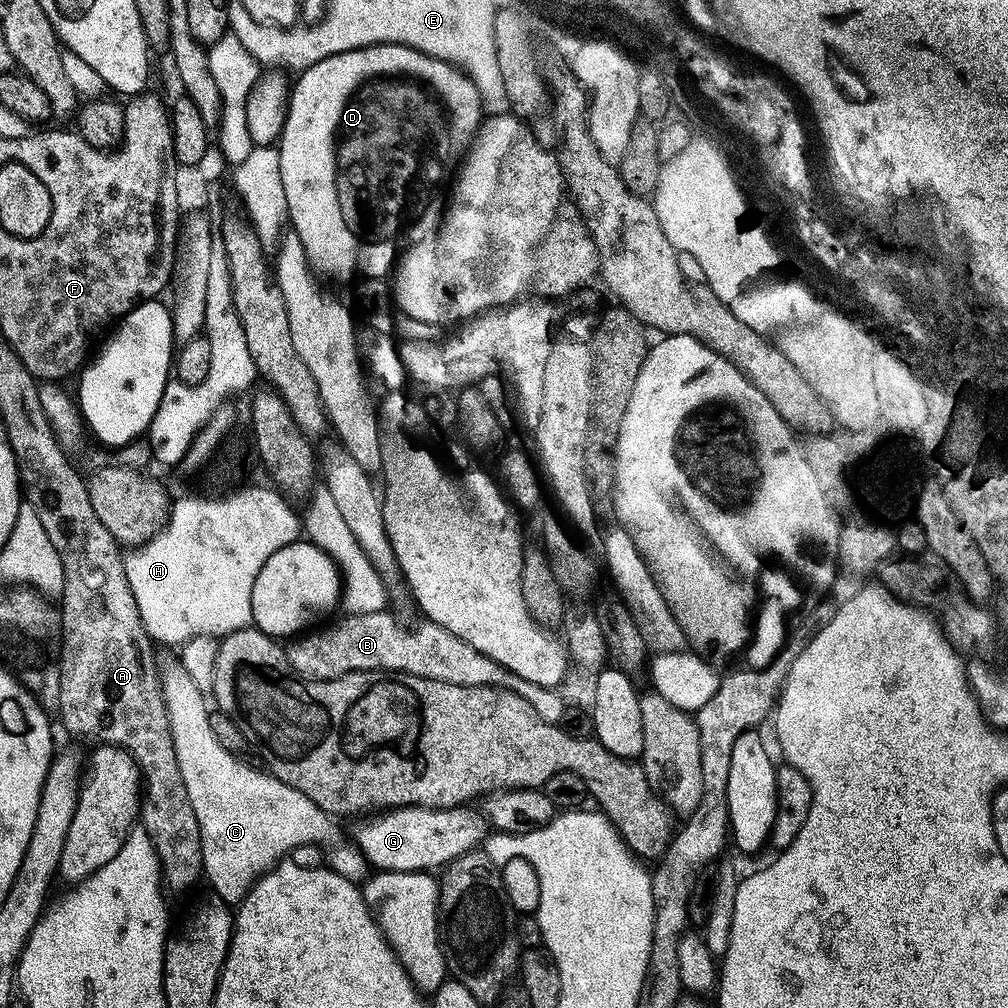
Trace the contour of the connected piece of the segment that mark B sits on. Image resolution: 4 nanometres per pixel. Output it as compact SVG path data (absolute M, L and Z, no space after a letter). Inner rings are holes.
M390 612L348 614L343 617L345 620L329 628L317 627L293 639L289 643L293 644L286 648L289 669L301 680L333 680L351 672L386 672L420 676L423 680L437 680L462 688L485 687L481 680L460 680L460 651L466 645L457 636L431 622L408 630Z

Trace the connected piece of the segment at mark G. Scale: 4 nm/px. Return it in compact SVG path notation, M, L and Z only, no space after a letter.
M420 807L393 808L368 818L354 832L353 843L363 854L369 865L383 872L418 872L436 870L453 861L467 857L474 848L478 847L486 836L488 823L481 811L470 810L471 807L432 809Z

